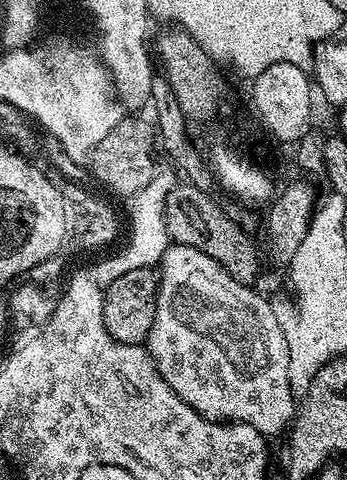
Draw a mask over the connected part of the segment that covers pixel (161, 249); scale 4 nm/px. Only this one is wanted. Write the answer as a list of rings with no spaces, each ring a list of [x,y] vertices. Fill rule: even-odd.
[[[155,170],[152,181],[148,181],[148,185],[144,185],[144,189],[133,196],[131,203],[134,204],[130,207],[130,244],[123,251],[116,252],[111,259],[102,259],[92,268],[95,281],[104,289],[110,287],[116,277],[132,273],[132,269],[153,268],[170,246],[172,240],[164,225],[164,205],[168,201],[168,193],[176,185],[175,172],[170,171]]]

